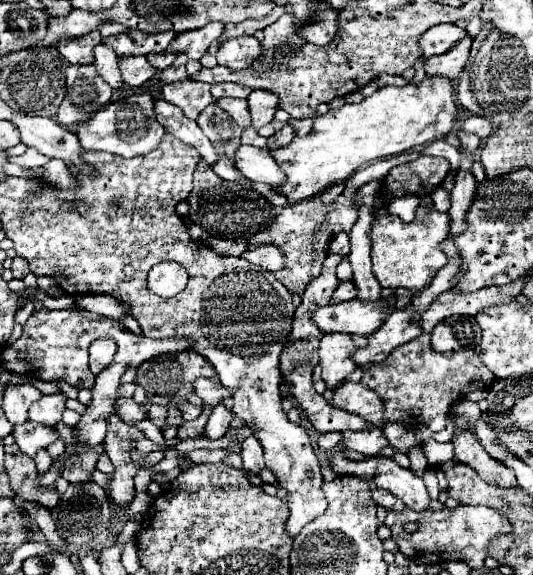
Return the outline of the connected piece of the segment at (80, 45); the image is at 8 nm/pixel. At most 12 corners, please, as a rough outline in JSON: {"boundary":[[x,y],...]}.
{"boundary":[[101,34],[59,42],[59,52],[69,64],[93,64],[93,48]]}

